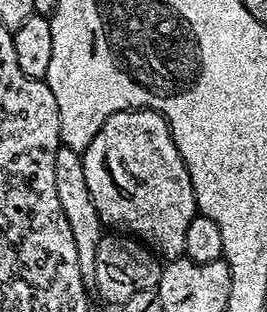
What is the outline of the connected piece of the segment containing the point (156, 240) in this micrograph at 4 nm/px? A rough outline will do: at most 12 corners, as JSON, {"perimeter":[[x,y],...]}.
{"perimeter":[[116,112],[83,153],[101,225],[184,256],[198,214],[158,112]]}

